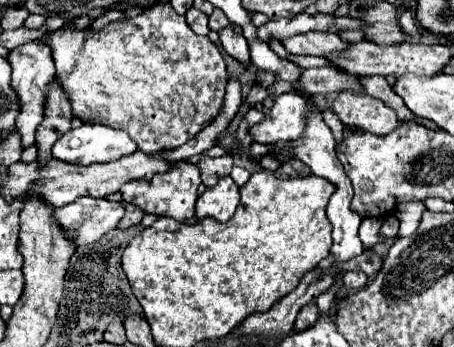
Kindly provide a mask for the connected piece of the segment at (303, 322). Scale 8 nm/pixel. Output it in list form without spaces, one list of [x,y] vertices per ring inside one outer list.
[[[310,302],[310,304],[306,304],[306,306],[298,312],[296,330],[306,330],[306,328],[310,328],[316,320],[318,320],[318,306],[316,306],[316,302]]]

